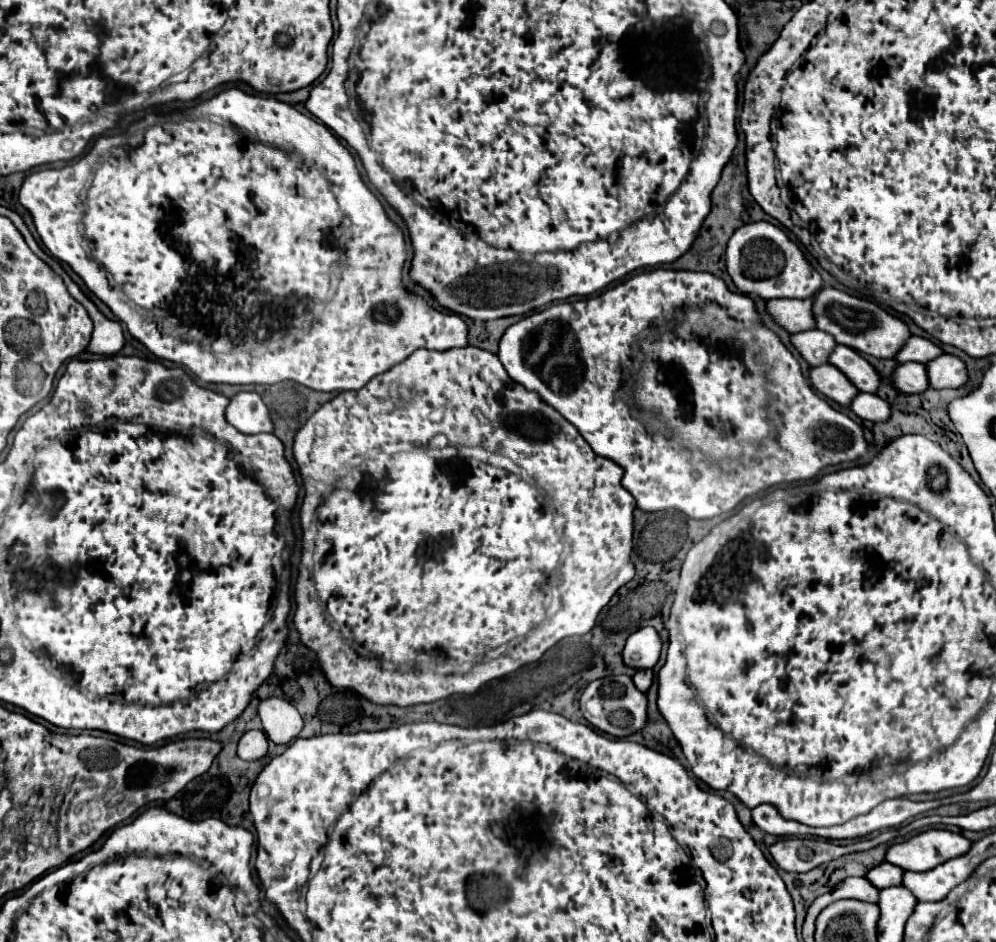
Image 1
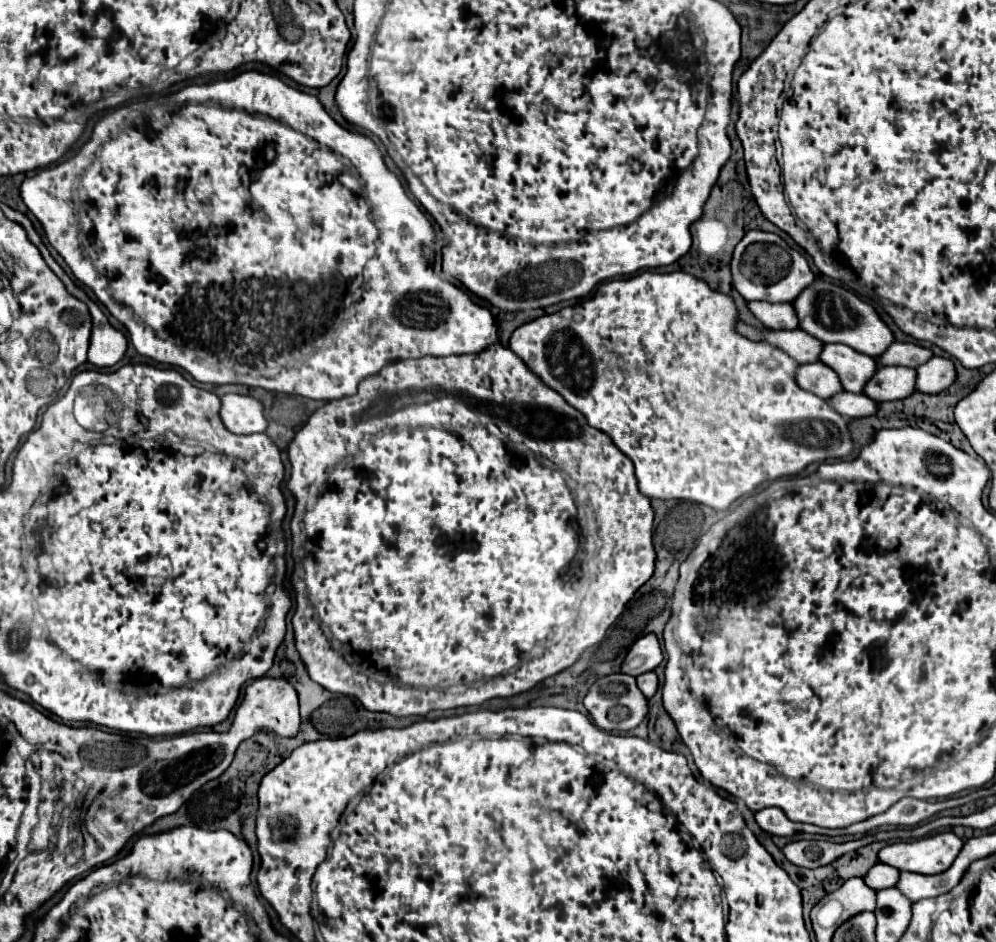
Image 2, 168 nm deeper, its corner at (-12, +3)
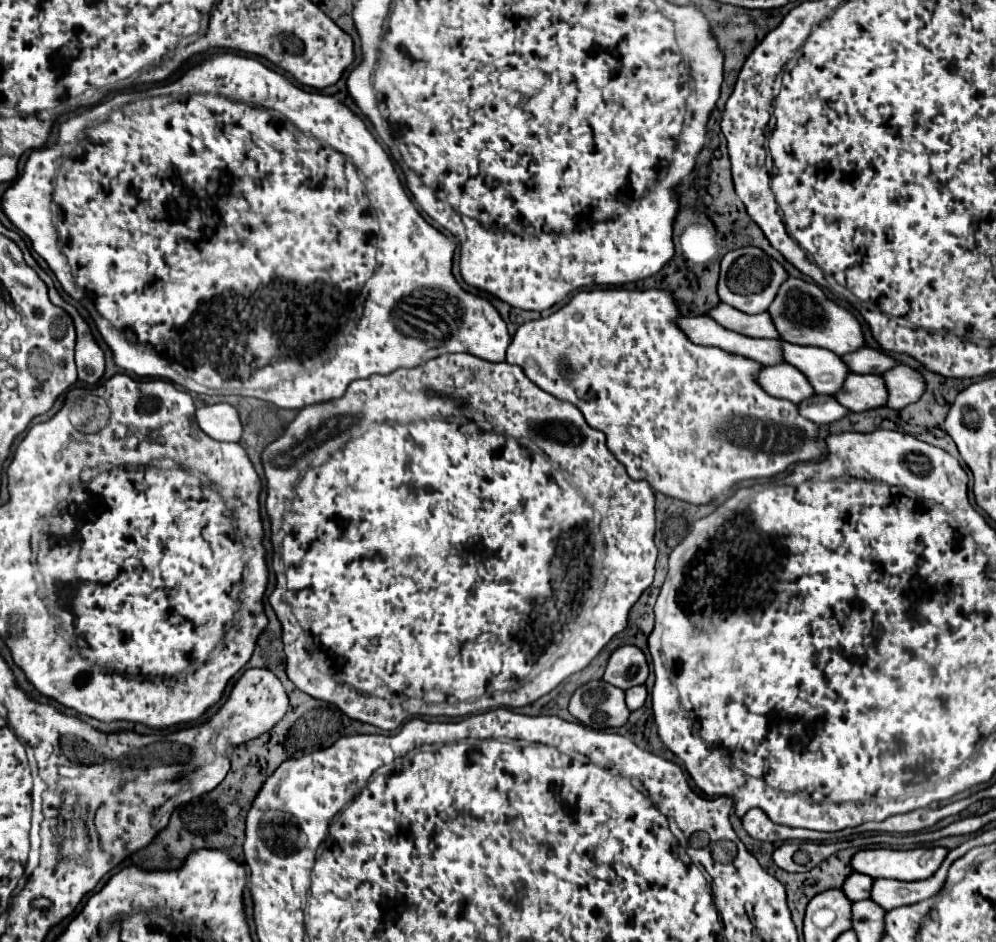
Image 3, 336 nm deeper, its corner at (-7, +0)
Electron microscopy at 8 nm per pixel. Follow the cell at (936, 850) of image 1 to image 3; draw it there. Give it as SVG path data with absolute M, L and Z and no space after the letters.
M875 848L861 850L853 856L851 866L855 872L869 874L871 878L893 878L893 880L925 880L939 870L947 848L913 848L913 850L891 850Z

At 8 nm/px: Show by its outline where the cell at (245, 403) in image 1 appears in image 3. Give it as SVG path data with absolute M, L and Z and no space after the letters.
M213 404L203 406L195 412L199 428L219 442L239 442L243 434L243 424L239 412L231 404Z

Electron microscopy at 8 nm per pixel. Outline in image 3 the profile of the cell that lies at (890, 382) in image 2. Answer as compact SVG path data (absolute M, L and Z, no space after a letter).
M851 374L847 376L843 390L835 396L839 404L851 412L865 412L887 404L887 384L879 374Z

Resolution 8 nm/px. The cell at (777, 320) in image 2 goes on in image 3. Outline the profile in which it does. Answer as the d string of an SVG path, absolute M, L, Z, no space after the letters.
M719 304L709 316L715 318L721 326L727 326L729 330L735 330L739 334L747 334L753 338L779 338L779 332L769 312L745 314L729 304Z

